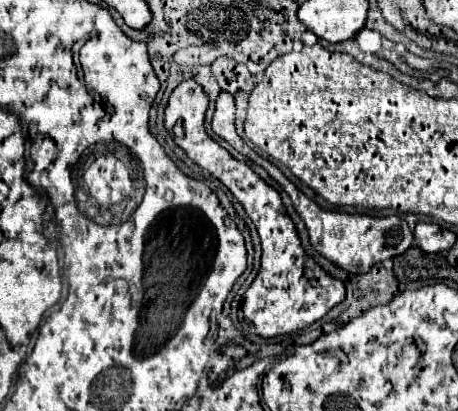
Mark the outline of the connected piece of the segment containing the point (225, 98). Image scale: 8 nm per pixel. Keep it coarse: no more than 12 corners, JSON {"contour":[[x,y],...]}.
{"contour":[[221,93],[213,117],[213,131],[245,151],[235,131],[235,103],[231,93]]}

